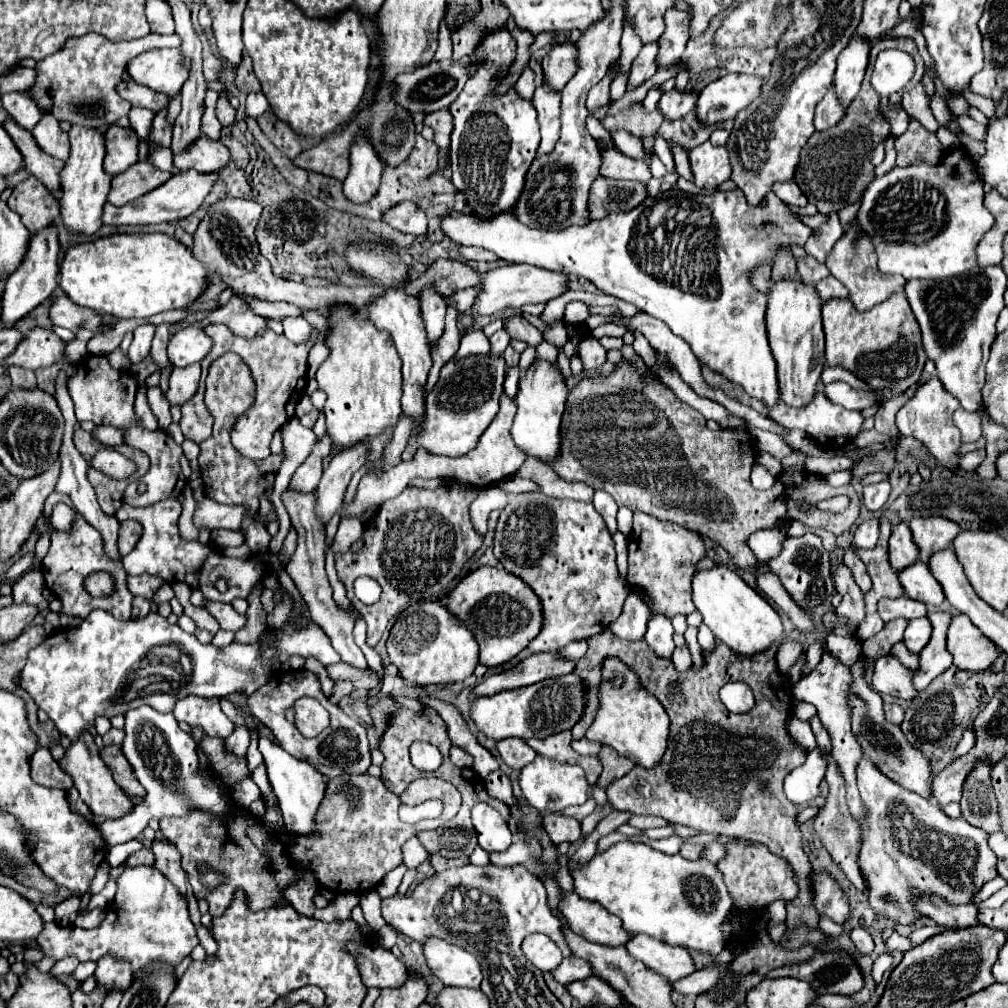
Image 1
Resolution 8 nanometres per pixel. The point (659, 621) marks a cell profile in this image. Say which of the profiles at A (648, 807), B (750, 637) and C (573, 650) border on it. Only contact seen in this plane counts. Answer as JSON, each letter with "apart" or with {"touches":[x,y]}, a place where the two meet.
{"A":{"touches":[654,650]},"B":"apart","C":"apart"}

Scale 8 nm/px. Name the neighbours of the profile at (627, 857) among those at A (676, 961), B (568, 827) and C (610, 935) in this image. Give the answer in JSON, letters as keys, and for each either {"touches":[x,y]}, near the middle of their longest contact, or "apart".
{"A":{"touches":[661,941]},"B":"apart","C":{"touches":[605,910]}}

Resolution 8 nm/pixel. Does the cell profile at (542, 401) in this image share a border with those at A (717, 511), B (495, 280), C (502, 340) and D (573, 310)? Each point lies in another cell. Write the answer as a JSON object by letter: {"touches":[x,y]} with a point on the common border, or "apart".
{"A":{"touches":[559,428]},"B":"apart","C":"apart","D":"apart"}

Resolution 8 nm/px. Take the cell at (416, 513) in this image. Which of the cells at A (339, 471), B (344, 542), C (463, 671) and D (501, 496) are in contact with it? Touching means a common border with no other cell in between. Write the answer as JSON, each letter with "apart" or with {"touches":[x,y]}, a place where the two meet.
{"A":"apart","B":{"touches":[354,542]},"C":{"touches":[418,602]},"D":{"touches":[469,516]}}

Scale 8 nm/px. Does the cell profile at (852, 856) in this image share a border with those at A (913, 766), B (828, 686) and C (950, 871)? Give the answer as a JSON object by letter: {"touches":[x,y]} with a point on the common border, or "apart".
{"A":"apart","B":{"touches":[837,764]},"C":{"touches":[859,857]}}

